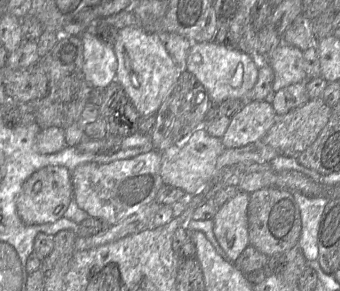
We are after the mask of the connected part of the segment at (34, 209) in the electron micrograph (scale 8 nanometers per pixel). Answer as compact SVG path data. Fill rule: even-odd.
M62 166L44 167L23 184L17 198L17 212L27 225L57 221L73 201L71 171Z

